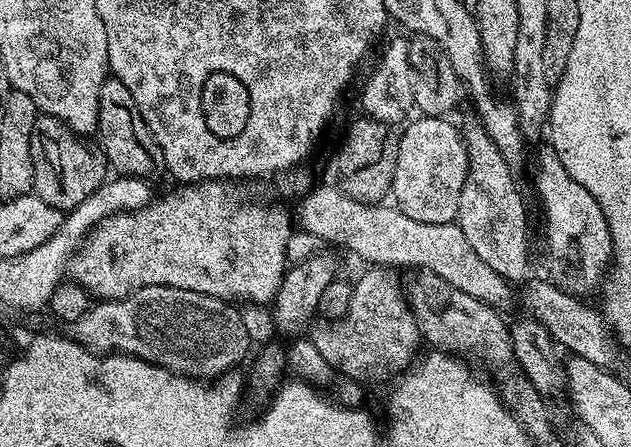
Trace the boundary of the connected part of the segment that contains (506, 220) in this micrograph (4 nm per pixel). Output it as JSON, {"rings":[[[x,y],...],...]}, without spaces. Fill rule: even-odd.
{"rings":[[[480,124],[473,125],[461,131],[462,141],[466,143],[468,172],[464,180],[464,188],[460,192],[460,208],[456,221],[464,236],[468,236],[468,244],[472,244],[476,256],[480,256],[480,260],[484,260],[484,264],[488,264],[492,272],[499,274],[505,282],[522,284],[528,278],[526,257],[530,254],[530,238],[526,235],[526,208],[522,204],[514,176],[510,172],[511,163],[506,162],[500,150],[496,148],[496,144],[492,144],[486,129]]]}

